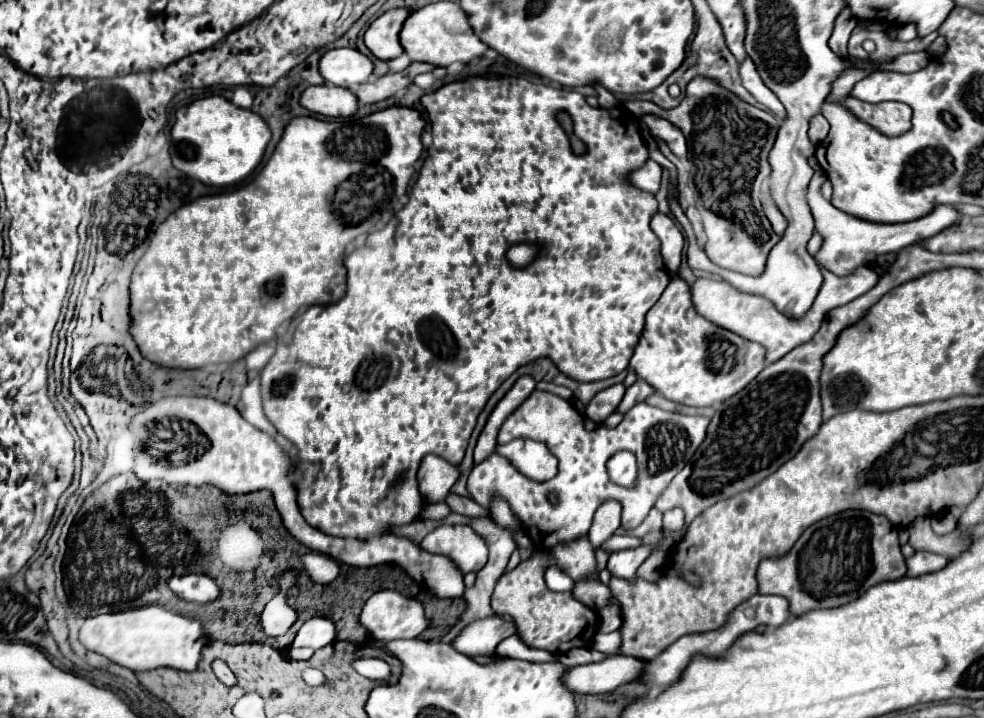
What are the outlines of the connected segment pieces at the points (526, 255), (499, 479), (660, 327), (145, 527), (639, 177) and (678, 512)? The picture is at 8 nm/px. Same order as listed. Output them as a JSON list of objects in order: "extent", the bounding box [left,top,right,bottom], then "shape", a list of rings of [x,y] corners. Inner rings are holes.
[{"extent":[506,243,538,267],"shape":[[[518,243],[518,245],[512,245],[506,253],[508,261],[514,265],[514,267],[526,267],[530,265],[536,257],[538,257],[538,245],[532,245],[532,243]]]},{"extent":[468,389,708,551],"shape":[[[534,389],[534,393],[530,393],[530,397],[504,421],[498,433],[498,443],[510,443],[514,439],[532,439],[544,443],[558,459],[558,475],[550,481],[538,483],[517,471],[503,456],[492,453],[472,469],[468,477],[468,491],[472,499],[482,507],[488,507],[488,501],[494,493],[506,497],[514,513],[522,519],[528,537],[542,551],[550,551],[556,543],[572,541],[588,533],[594,511],[606,499],[618,499],[622,503],[622,527],[634,529],[646,519],[648,511],[654,507],[656,497],[668,487],[674,475],[680,473],[692,459],[694,451],[706,437],[708,423],[708,417],[668,413],[648,403],[638,403],[624,415],[618,427],[606,429],[598,423],[594,425],[594,421],[572,407],[569,400]],[[622,449],[636,451],[638,455],[638,485],[634,489],[612,483],[606,473],[606,461]],[[550,491],[558,493],[558,505],[548,503],[546,495]]]},{"extent":[630,275,766,407],"shape":[[[672,275],[670,285],[646,315],[646,333],[630,359],[630,367],[666,399],[710,407],[742,391],[764,369],[766,349],[702,317],[692,305],[690,289],[682,277]]]},{"extent":[62,473,314,651],"shape":[[[122,473],[104,483],[82,503],[66,539],[62,585],[68,605],[78,617],[116,613],[130,609],[130,605],[162,605],[170,611],[198,617],[212,639],[226,643],[258,641],[282,651],[292,645],[298,627],[314,615],[314,581],[306,575],[302,565],[300,555],[304,553],[308,553],[308,549],[286,533],[270,491],[236,495],[232,497],[230,509],[228,495],[216,487],[174,487],[164,481],[142,483],[134,473]],[[248,509],[254,509],[258,517],[250,515]],[[254,545],[264,545],[258,565],[250,569],[234,569],[228,565],[228,561],[242,561],[242,553],[252,553],[252,559],[246,561],[254,561],[254,553],[258,553]],[[288,567],[298,569],[302,575],[288,593],[290,605],[298,611],[298,621],[284,637],[268,637],[262,631],[260,615],[264,605],[278,593],[278,577]],[[188,571],[214,577],[220,587],[220,599],[202,607],[178,599],[166,581],[174,573]]]},{"extent":[632,159,662,191],"shape":[[[648,159],[642,169],[632,173],[632,183],[638,185],[640,189],[646,189],[646,191],[658,191],[660,177],[662,177],[662,167],[656,161]]]},{"extent":[664,509,684,531],"shape":[[[670,509],[664,513],[664,529],[670,531],[682,531],[684,527],[684,511],[682,509]]]}]

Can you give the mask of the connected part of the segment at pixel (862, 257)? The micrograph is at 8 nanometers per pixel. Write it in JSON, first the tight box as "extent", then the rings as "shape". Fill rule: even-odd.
{"extent":[808,171,960,275],"shape":[[[816,171],[810,185],[808,185],[808,205],[810,205],[814,221],[816,221],[816,231],[824,237],[824,245],[816,253],[816,261],[820,265],[824,265],[826,269],[830,269],[832,273],[838,273],[838,275],[852,273],[856,267],[868,265],[868,263],[876,261],[880,255],[896,253],[898,249],[902,249],[906,245],[928,239],[932,235],[944,231],[946,227],[954,225],[960,219],[960,215],[954,211],[952,205],[938,205],[926,217],[914,219],[914,221],[908,221],[908,223],[872,223],[872,221],[864,221],[864,219],[848,215],[848,213],[836,209],[832,203],[828,203],[820,195],[820,185],[824,181],[826,181],[824,171]]]}

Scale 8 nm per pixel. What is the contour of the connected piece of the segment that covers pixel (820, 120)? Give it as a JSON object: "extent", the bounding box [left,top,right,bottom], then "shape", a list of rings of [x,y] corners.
{"extent":[808,114,830,145],"shape":[[[822,114],[815,115],[810,120],[808,129],[808,136],[810,141],[812,141],[814,145],[818,145],[818,143],[820,143],[824,137],[827,137],[828,129],[830,129],[830,125],[826,123],[826,119],[822,117]]]}

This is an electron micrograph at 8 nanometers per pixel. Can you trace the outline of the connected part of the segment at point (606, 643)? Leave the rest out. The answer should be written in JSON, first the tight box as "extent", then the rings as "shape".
{"extent":[592,631,620,655],"shape":[[[612,631],[612,633],[596,633],[592,637],[592,647],[596,651],[602,651],[606,655],[616,655],[618,647],[620,647],[620,633]]]}

